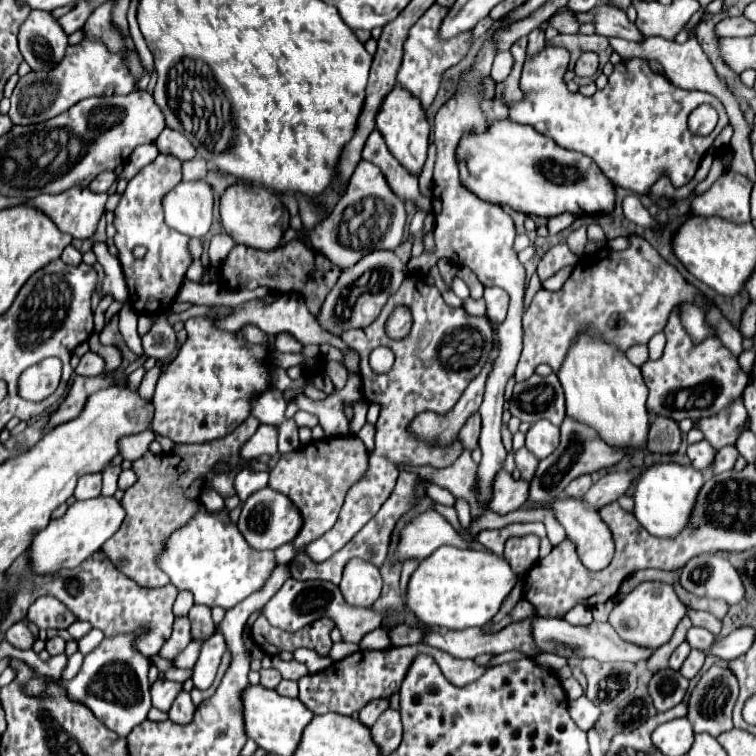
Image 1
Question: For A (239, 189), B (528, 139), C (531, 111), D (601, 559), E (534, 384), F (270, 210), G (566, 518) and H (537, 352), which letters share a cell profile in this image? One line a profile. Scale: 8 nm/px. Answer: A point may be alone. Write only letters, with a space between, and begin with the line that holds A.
A F
B
C
D G
E
H

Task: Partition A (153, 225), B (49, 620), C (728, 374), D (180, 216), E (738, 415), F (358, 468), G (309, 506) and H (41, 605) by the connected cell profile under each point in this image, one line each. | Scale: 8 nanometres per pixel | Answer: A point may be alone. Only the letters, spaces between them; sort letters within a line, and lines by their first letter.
A
B H
C
D
E
F G

